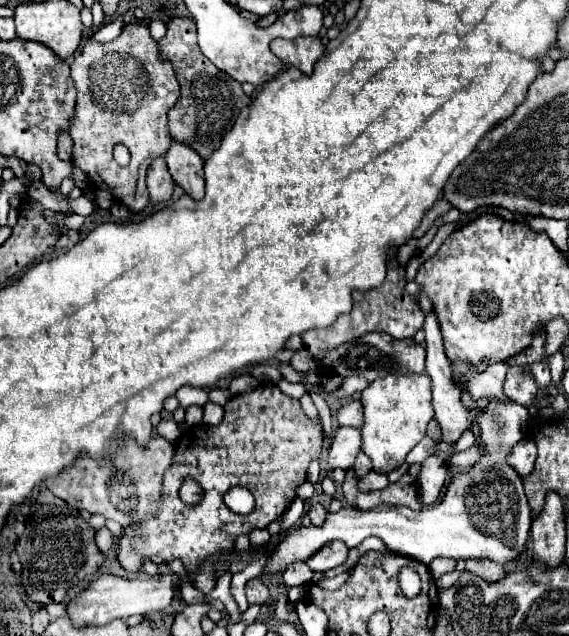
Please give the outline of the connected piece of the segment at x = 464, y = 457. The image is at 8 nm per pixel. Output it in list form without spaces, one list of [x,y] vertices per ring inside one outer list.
[[[477,424],[472,426],[472,431],[476,436],[476,443],[472,446],[472,448],[468,448],[468,450],[464,450],[464,452],[458,452],[458,454],[454,454],[452,458],[450,458],[450,466],[452,466],[452,472],[464,472],[464,470],[468,470],[472,464],[476,464],[478,462],[478,454],[480,454],[480,446],[482,446],[482,441],[480,440],[480,429]]]

